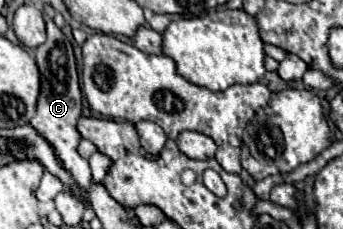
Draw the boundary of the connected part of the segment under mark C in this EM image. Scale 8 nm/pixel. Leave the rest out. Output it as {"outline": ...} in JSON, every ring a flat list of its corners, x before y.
{"outline":[[46,17,46,31,48,31,46,41,36,49,36,63,40,69,40,97,38,97,38,105,36,105,36,115,30,119,30,125,38,131,40,137,44,137,52,145,58,161,72,175,74,183,82,191,88,191,94,181,90,175,88,159,84,159,78,153,78,143,82,137,76,129,76,123,82,117,82,93,80,93,80,85,78,85,78,73,76,73,72,45,64,37,64,33,54,25,54,21,48,17]]}

